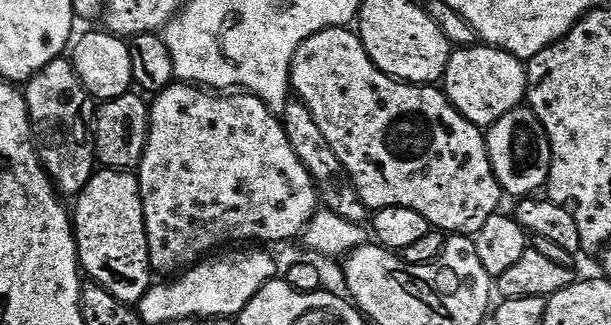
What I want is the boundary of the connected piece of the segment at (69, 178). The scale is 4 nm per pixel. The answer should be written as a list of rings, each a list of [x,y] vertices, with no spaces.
[[[59,58],[42,66],[42,70],[38,70],[38,74],[34,74],[27,81],[23,93],[24,101],[28,104],[28,117],[32,119],[32,138],[36,141],[40,165],[48,171],[48,177],[52,179],[61,197],[79,196],[80,191],[91,182],[92,173],[98,168],[97,101],[84,89],[76,67],[68,58]]]

